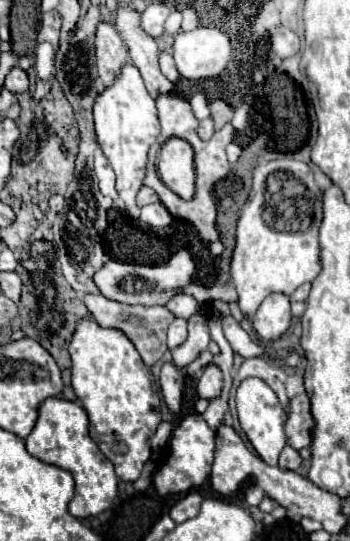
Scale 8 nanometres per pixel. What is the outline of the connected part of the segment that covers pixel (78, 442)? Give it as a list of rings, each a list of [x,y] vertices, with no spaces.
[[[47,398],[39,408],[39,418],[33,432],[25,438],[27,452],[47,464],[67,470],[75,480],[75,496],[69,502],[69,512],[75,518],[89,518],[105,512],[117,496],[119,478],[113,464],[101,454],[89,436],[87,412],[77,404],[61,398]]]

